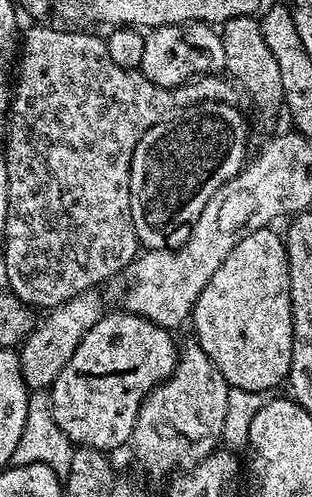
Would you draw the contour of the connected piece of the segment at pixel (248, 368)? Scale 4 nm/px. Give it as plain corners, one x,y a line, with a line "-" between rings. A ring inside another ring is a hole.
269,227
259,229
250,235
246,235
234,247
234,251
230,251
230,255
226,255
226,259
222,259
222,267
218,267
218,271
214,271
214,275
210,279
210,283
206,283
206,287
202,291
202,295
198,295
196,305
192,308
192,316
190,318
190,326
196,332
194,337
195,344
202,347
202,351
206,351
206,355
214,363
214,367
218,367
218,371
222,371
222,375
228,380
229,386
233,390
241,389
244,393
264,393
267,389
272,389
275,385
283,386
288,379
290,371
290,359
292,358
292,304
290,303
290,275
288,274
288,246
285,238
275,233
275,228

